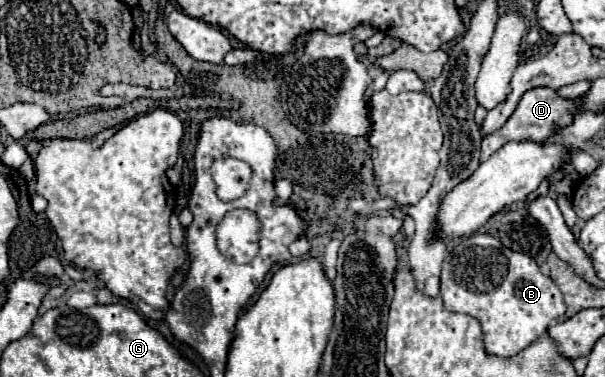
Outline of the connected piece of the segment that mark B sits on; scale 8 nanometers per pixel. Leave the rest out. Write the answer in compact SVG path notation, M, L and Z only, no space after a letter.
M488 234L464 238L450 250L442 264L440 296L450 312L478 318L486 352L500 358L514 356L530 346L546 332L552 320L566 312L562 292L552 278L544 276L530 256L506 248L498 238Z

